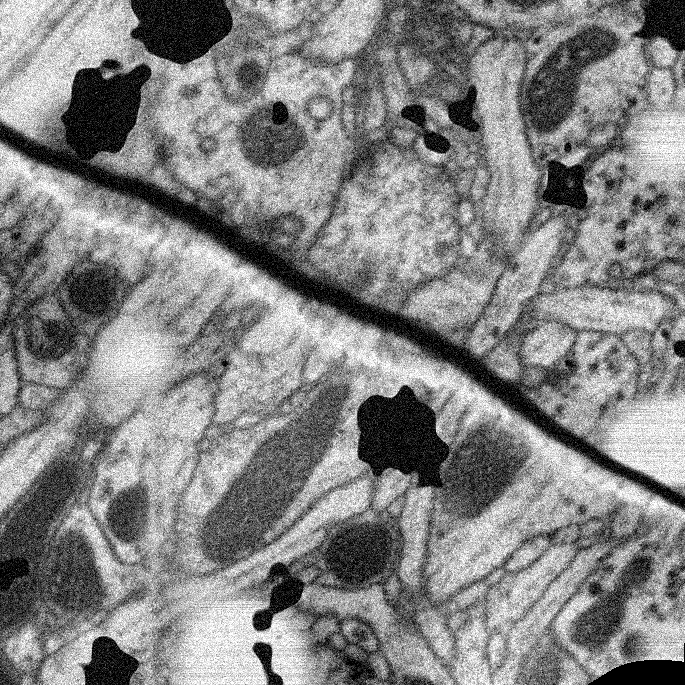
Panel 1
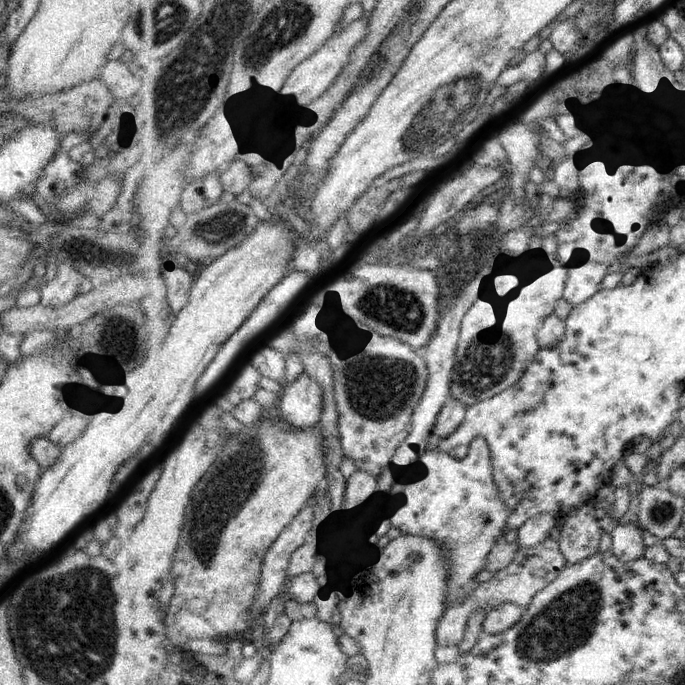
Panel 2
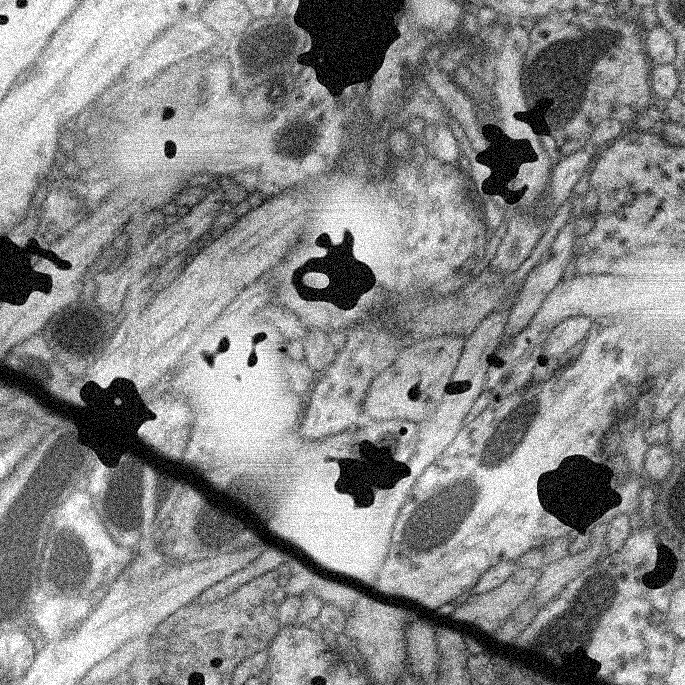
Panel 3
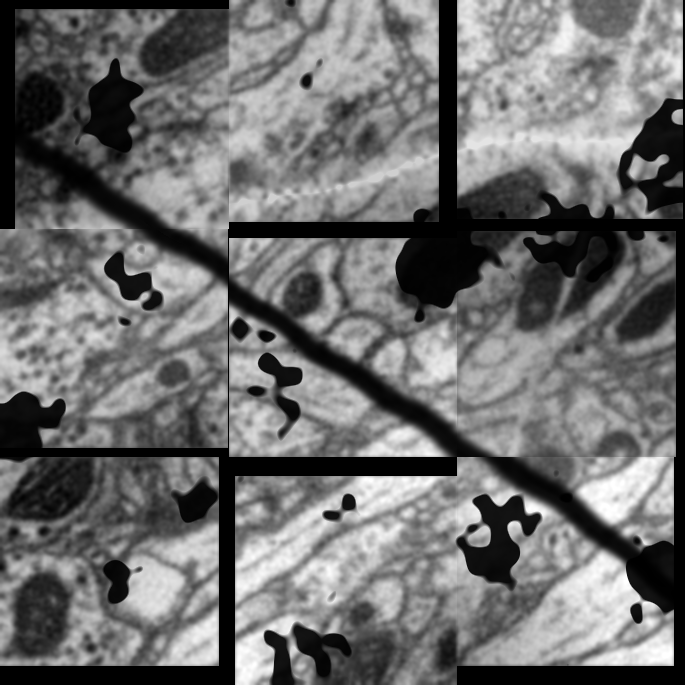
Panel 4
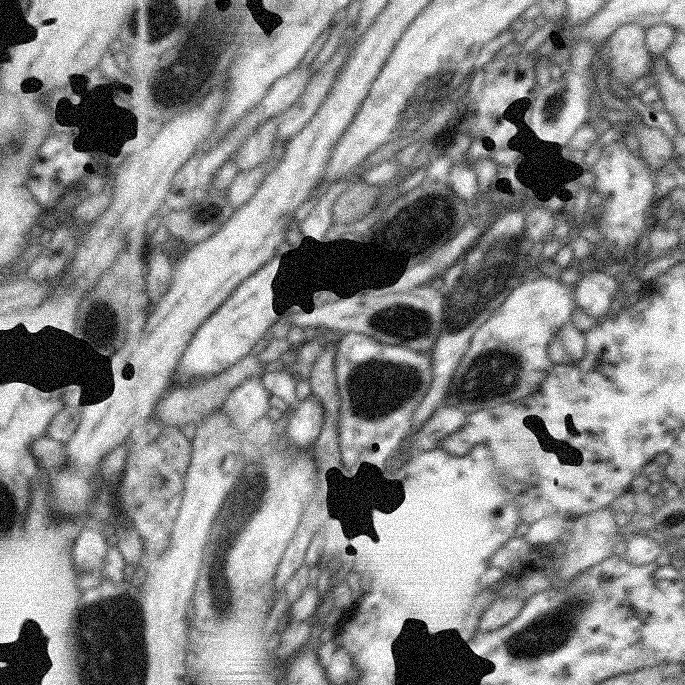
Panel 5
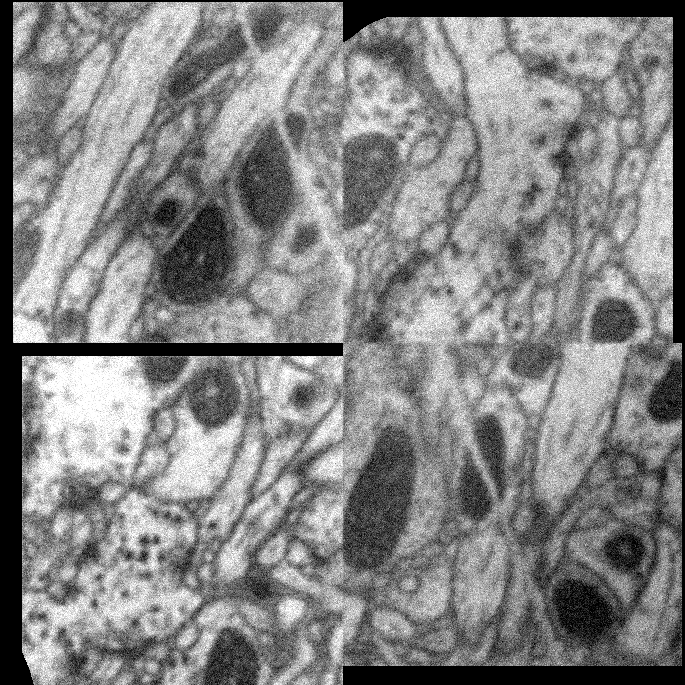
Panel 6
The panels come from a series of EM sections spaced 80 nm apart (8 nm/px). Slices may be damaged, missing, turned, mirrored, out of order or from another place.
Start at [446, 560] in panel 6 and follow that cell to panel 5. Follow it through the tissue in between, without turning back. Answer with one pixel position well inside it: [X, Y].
[250, 402]

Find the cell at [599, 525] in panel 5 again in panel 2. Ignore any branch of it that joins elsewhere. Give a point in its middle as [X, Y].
[581, 536]

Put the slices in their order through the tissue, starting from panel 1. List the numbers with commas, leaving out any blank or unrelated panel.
1, 3, 4, 6, 2, 5

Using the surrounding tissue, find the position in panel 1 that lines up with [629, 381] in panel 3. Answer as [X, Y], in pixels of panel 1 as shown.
[631, 397]

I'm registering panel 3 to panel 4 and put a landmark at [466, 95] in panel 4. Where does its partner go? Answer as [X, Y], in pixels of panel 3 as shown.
[282, 606]

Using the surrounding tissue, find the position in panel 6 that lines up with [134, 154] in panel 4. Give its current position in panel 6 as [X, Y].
[389, 309]

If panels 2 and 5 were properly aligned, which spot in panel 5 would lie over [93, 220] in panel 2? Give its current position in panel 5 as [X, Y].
[82, 197]

